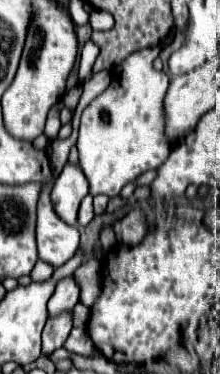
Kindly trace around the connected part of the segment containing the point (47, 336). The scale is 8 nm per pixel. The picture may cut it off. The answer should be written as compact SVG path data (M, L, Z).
M65 312L57 318L49 318L42 331L42 356L48 357L56 349L65 344L65 338L71 332L71 312Z

